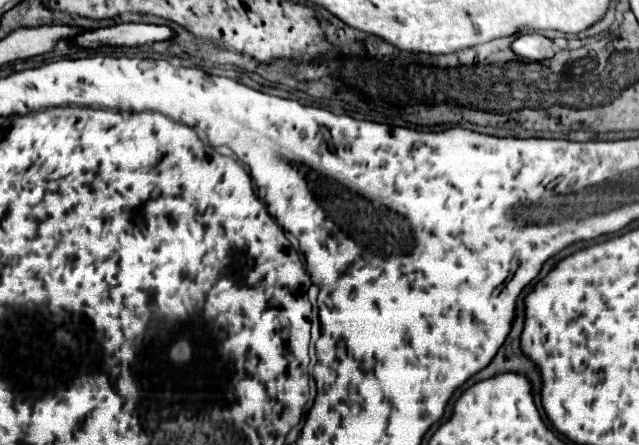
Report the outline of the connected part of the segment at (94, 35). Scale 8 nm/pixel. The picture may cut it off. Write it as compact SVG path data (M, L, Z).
M117 24L111 28L87 30L75 38L75 44L83 48L99 46L145 46L173 38L175 32L169 26L155 24Z

